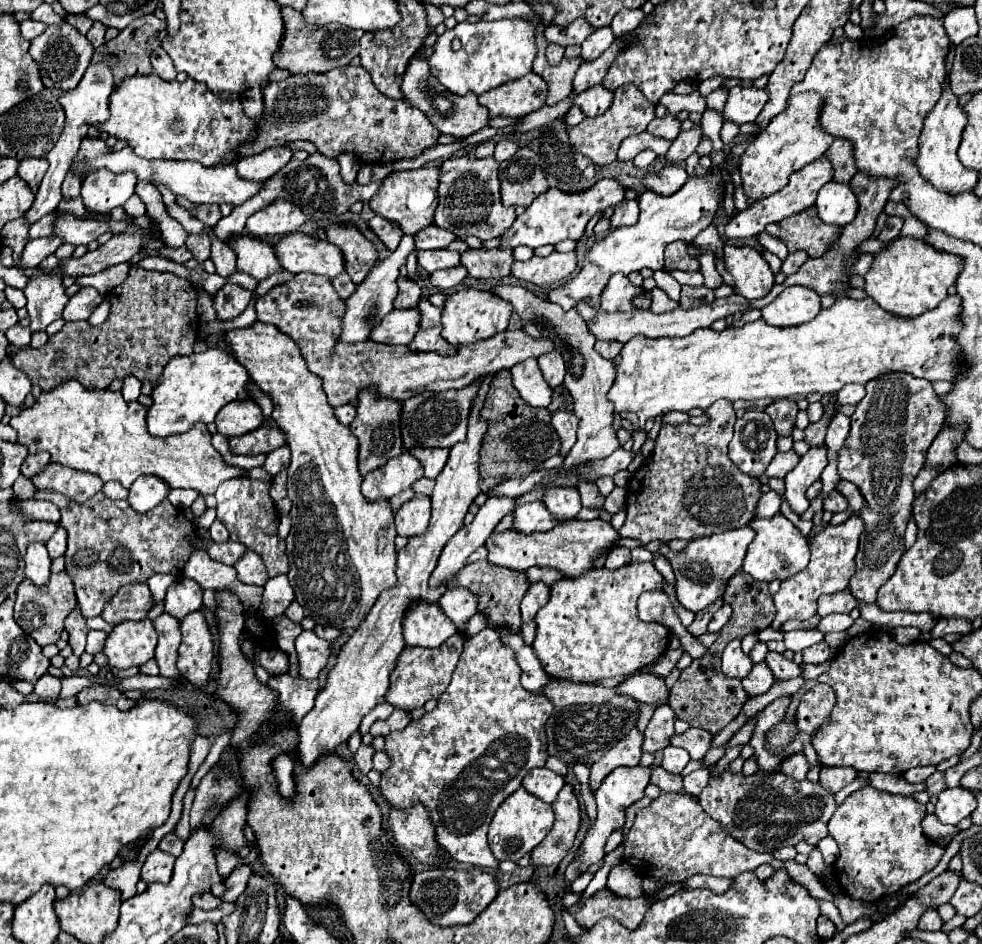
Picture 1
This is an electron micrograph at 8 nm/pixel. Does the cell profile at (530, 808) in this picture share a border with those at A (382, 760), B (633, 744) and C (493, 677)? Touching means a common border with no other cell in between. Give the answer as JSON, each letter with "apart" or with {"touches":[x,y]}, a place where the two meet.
{"A":"apart","B":"apart","C":{"touches":[490,821]}}

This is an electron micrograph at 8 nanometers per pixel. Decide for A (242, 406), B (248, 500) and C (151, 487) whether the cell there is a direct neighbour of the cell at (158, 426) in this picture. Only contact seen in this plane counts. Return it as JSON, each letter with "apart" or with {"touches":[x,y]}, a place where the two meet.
{"A":{"touches":[226,404]},"B":"apart","C":"apart"}

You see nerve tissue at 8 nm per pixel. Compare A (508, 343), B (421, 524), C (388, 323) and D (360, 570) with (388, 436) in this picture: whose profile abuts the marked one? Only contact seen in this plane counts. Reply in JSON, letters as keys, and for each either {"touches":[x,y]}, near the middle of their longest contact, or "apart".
{"A":{"touches":[376,395]},"B":"apart","C":"apart","D":{"touches":[357,451]}}

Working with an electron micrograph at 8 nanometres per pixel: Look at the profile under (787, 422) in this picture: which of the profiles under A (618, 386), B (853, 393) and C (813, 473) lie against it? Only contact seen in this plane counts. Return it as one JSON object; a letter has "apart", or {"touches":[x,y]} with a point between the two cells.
{"A":{"touches":[783,398]},"B":"apart","C":"apart"}

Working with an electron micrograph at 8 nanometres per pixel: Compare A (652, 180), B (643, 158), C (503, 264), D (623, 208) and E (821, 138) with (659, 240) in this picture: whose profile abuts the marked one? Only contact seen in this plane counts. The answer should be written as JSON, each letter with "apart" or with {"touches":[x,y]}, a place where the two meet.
{"A":{"touches":[669,194]},"B":"apart","C":"apart","D":{"touches":[636,221]},"E":{"touches":[745,150]}}

